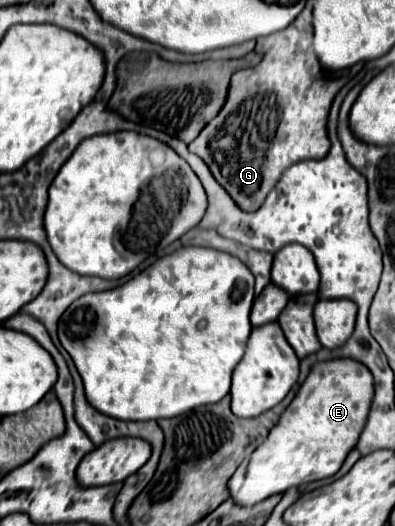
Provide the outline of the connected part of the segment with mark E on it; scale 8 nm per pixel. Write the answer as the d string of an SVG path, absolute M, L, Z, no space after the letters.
M355 360L315 364L293 402L281 414L267 440L237 468L229 480L229 498L243 508L301 484L333 476L357 444L373 400L373 376Z

